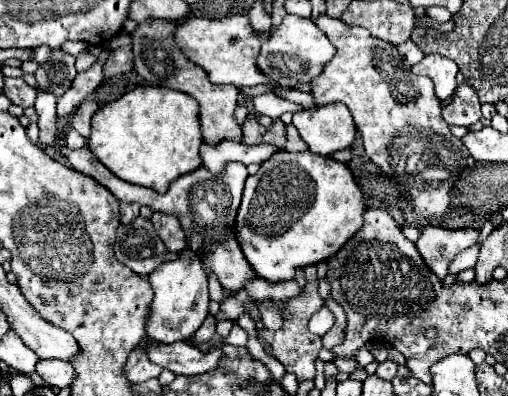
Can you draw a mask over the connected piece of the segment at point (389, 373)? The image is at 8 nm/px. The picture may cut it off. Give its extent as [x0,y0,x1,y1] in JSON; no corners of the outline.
[376,362,396,380]

